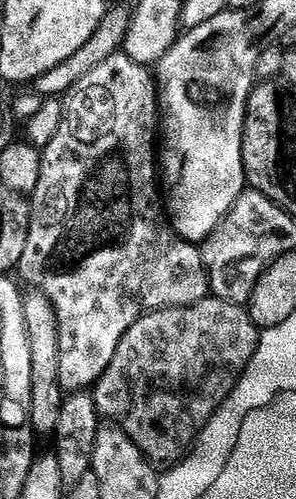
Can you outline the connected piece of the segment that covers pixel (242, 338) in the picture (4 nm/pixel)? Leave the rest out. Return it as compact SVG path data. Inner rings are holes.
M208 297L190 307L150 311L127 329L125 336L119 341L110 367L92 388L91 394L98 416L112 426L119 427L154 467L176 468L192 452L194 443L200 438L213 414L237 388L237 382L244 375L255 353L258 338L259 328L251 321L248 310L242 304L227 299ZM187 321L197 321L197 339L187 339Z

